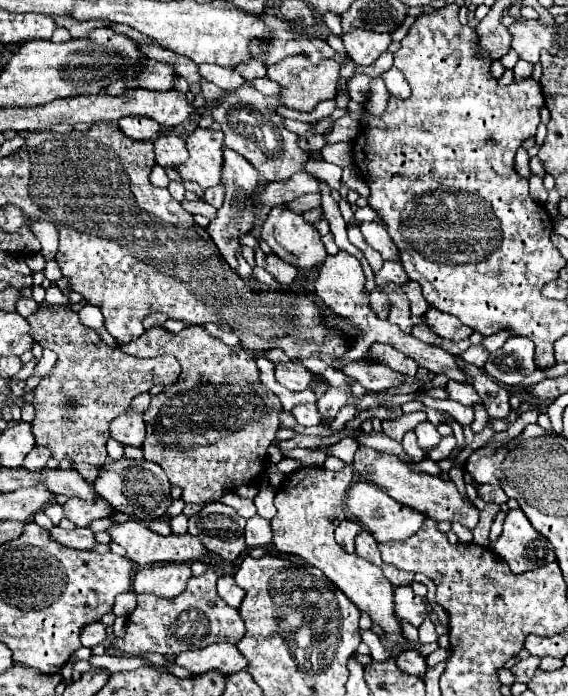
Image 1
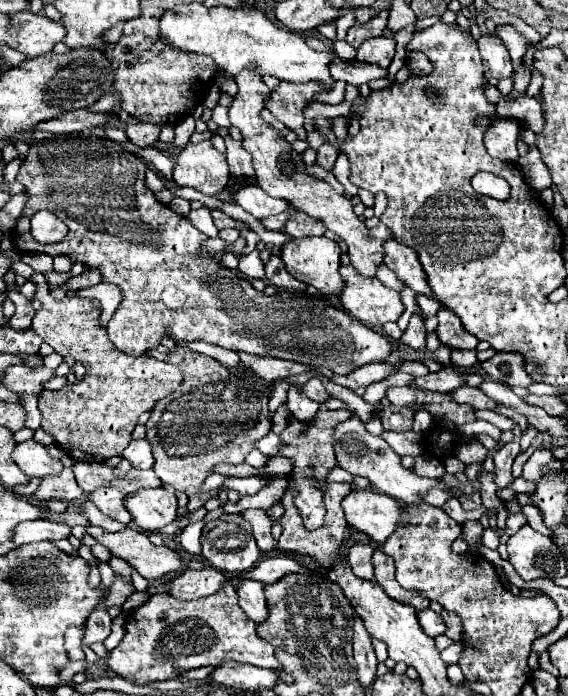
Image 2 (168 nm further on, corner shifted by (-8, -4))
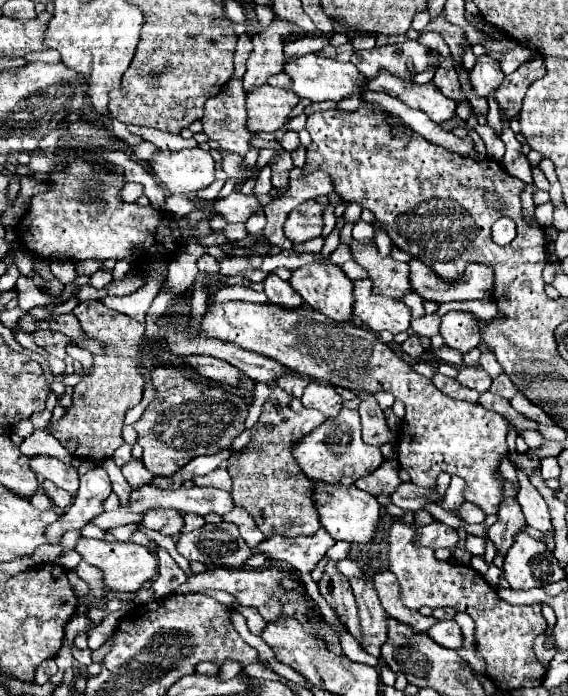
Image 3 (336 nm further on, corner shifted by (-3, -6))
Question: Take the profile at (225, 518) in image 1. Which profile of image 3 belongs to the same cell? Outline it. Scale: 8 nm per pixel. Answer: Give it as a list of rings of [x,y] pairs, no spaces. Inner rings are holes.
[[[231,522],[203,524],[199,530],[181,534],[175,546],[181,556],[199,560],[207,568],[243,568],[245,560],[253,556]]]

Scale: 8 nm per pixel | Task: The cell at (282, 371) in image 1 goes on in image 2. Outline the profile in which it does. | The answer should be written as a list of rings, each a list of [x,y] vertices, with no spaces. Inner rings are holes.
[[[310,378],[310,380],[302,386],[302,390],[304,390],[306,396],[310,396],[310,400],[314,400],[314,402],[326,402],[326,400],[330,400],[330,394],[326,392],[324,384],[320,382],[320,378]]]

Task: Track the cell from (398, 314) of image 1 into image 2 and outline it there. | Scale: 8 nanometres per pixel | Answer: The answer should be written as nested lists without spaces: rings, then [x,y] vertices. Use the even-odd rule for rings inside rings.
[[[414,316],[408,324],[408,330],[402,334],[400,338],[406,346],[410,348],[424,348],[426,346],[426,328],[424,328],[424,320],[420,316]]]

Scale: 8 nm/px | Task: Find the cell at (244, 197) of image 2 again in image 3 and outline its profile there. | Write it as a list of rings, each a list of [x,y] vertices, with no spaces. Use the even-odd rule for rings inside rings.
[[[231,192],[227,198],[215,204],[215,212],[221,214],[227,222],[247,222],[247,218],[259,208],[261,204],[253,194],[235,194],[235,192]]]

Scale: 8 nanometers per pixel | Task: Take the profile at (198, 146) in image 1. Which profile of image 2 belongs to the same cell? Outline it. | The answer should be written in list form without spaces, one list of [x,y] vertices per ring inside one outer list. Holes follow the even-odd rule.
[[[204,140],[200,144],[188,144],[186,150],[178,154],[172,178],[178,186],[216,196],[228,186],[230,172],[224,154],[220,154],[210,140]]]

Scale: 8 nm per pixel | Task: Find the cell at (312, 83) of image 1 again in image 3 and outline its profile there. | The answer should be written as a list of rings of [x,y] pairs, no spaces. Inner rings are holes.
[[[263,84],[247,94],[247,128],[251,132],[279,132],[289,124],[289,110],[295,108],[299,96]]]

